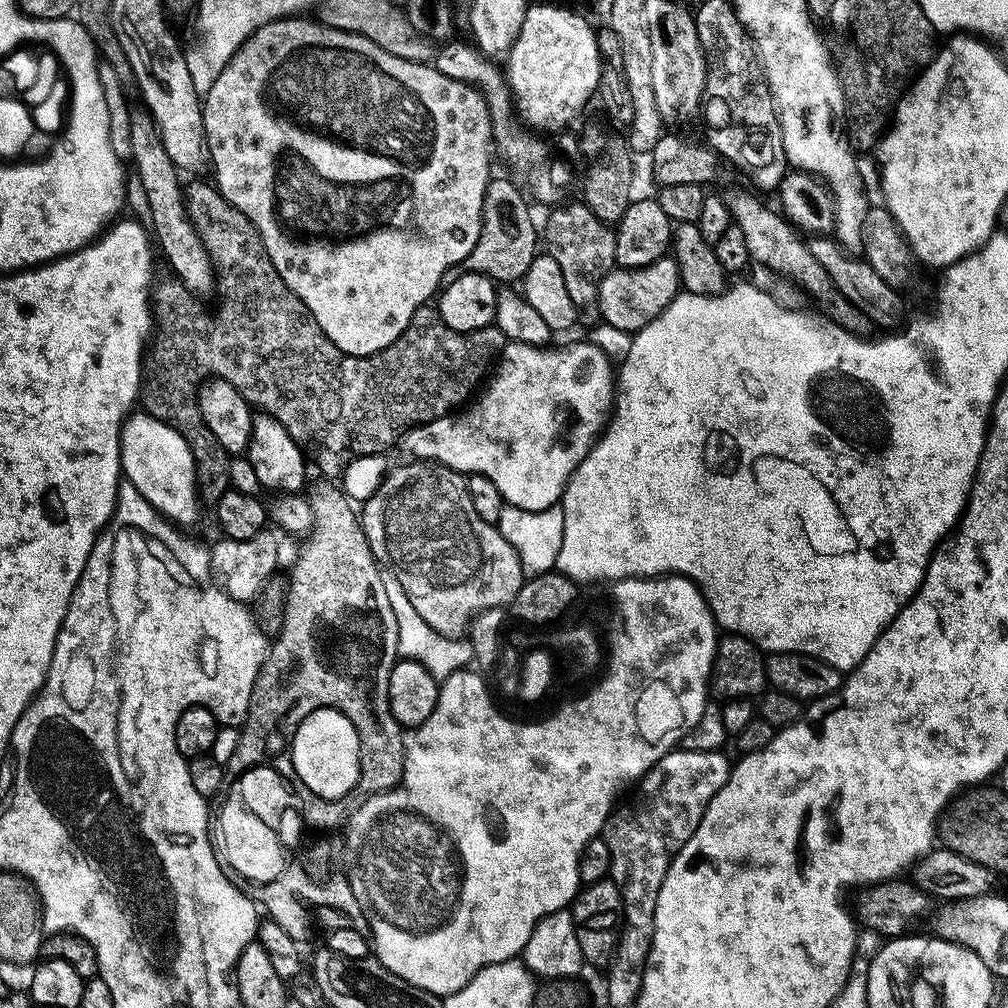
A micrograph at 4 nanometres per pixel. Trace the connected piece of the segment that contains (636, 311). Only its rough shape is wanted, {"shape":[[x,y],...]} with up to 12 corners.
{"shape":[[671,255],[600,284],[603,323],[635,334],[681,291]]}

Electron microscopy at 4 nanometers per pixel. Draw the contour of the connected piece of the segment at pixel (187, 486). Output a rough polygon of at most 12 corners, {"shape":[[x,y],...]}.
{"shape":[[137,411],[120,467],[163,519],[192,524],[202,501],[186,438]]}

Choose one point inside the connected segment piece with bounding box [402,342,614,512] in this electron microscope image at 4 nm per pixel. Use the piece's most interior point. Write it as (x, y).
(542, 413)

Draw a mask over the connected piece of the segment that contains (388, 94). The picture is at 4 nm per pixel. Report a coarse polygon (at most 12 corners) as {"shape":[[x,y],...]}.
{"shape":[[271,20],[202,96],[216,189],[340,353],[482,230],[486,102]]}

